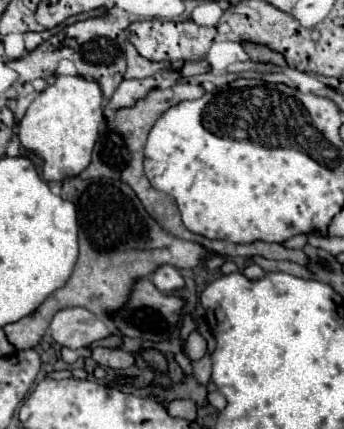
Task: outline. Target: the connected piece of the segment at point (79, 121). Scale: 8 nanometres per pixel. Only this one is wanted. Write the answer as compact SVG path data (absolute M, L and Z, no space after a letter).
M56 76L56 82L46 86L26 110L18 124L18 138L24 148L42 156L44 180L64 180L68 176L78 176L90 164L102 116L102 92L94 80Z

